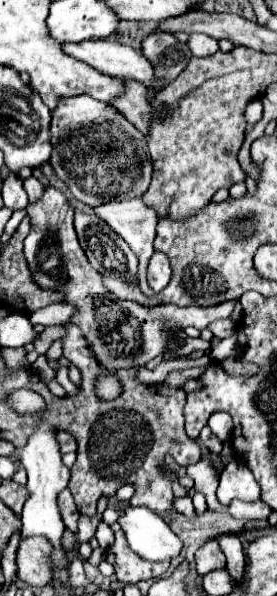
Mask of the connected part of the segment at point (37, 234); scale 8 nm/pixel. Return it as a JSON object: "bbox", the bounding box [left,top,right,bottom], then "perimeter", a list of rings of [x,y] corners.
{"bbox":[24,188,234,370],"perimeter":[[[46,188],[42,200],[28,206],[28,216],[32,218],[32,232],[24,240],[24,258],[28,262],[34,284],[38,288],[58,290],[60,294],[64,294],[62,302],[76,308],[76,312],[72,314],[72,322],[84,332],[94,358],[106,370],[142,368],[148,360],[164,352],[164,344],[172,328],[196,326],[198,330],[204,330],[208,324],[220,318],[228,318],[234,308],[232,300],[208,308],[178,308],[172,304],[146,308],[142,304],[122,300],[104,288],[102,276],[88,264],[74,232],[74,210],[60,190]]]}

